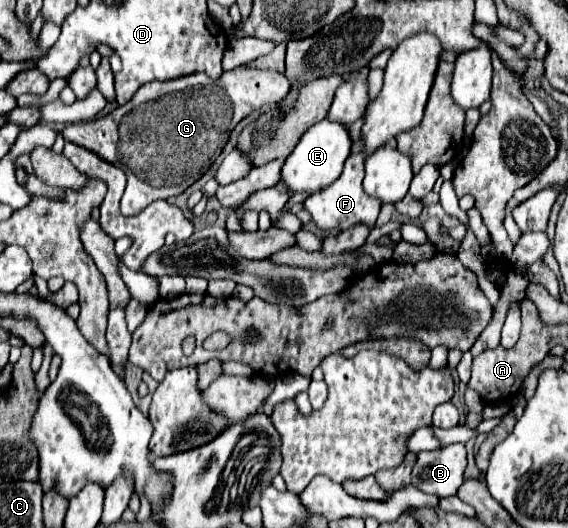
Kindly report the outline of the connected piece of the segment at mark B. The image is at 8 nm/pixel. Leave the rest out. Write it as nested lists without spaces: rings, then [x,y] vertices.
[[[447,445],[439,451],[423,451],[413,467],[413,485],[439,499],[457,495],[465,473],[465,445]]]

